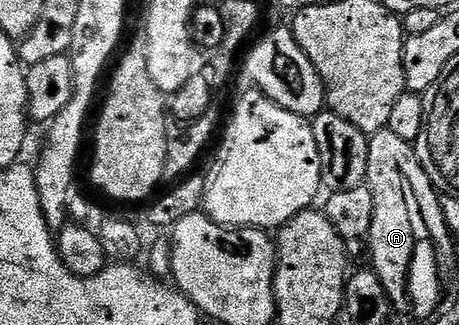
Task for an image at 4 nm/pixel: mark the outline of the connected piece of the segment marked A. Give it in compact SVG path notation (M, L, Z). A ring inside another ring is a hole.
M388 130L369 136L367 187L373 191L375 198L375 214L371 220L371 234L367 245L368 255L373 255L371 267L379 274L379 278L383 278L383 286L389 297L393 299L394 305L405 306L408 305L409 296L413 292L409 278L415 275L415 265L418 262L433 262L437 256L436 250L430 248L436 242L437 236L432 232L433 220L429 217L429 208L438 209L441 205L441 196L418 162L414 145L410 141L399 138L399 134Z

